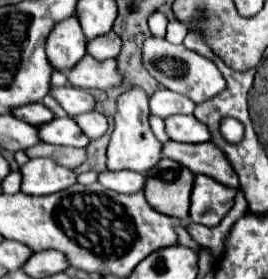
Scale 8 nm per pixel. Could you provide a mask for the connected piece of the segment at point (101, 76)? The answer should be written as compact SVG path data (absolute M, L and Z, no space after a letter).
M87 54L75 70L67 72L67 80L85 90L111 90L123 82L123 74L117 70L117 60L95 60Z

